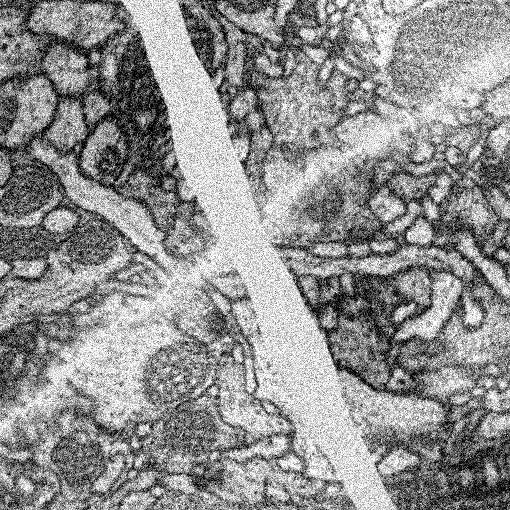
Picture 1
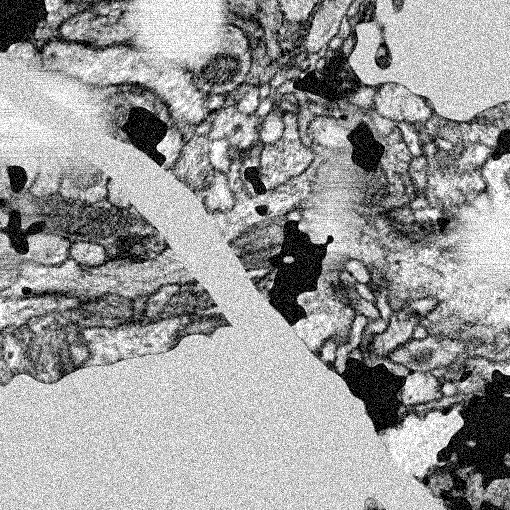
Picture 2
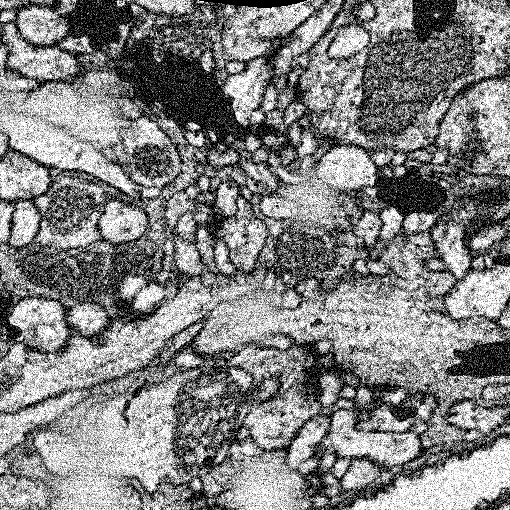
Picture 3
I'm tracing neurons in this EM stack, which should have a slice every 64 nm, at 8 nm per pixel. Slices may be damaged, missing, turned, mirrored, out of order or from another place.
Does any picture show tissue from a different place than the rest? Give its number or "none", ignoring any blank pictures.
none

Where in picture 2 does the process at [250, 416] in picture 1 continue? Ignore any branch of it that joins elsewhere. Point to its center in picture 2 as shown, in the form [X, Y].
[317, 308]

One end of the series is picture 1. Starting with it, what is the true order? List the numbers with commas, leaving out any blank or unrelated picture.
1, 2, 3

